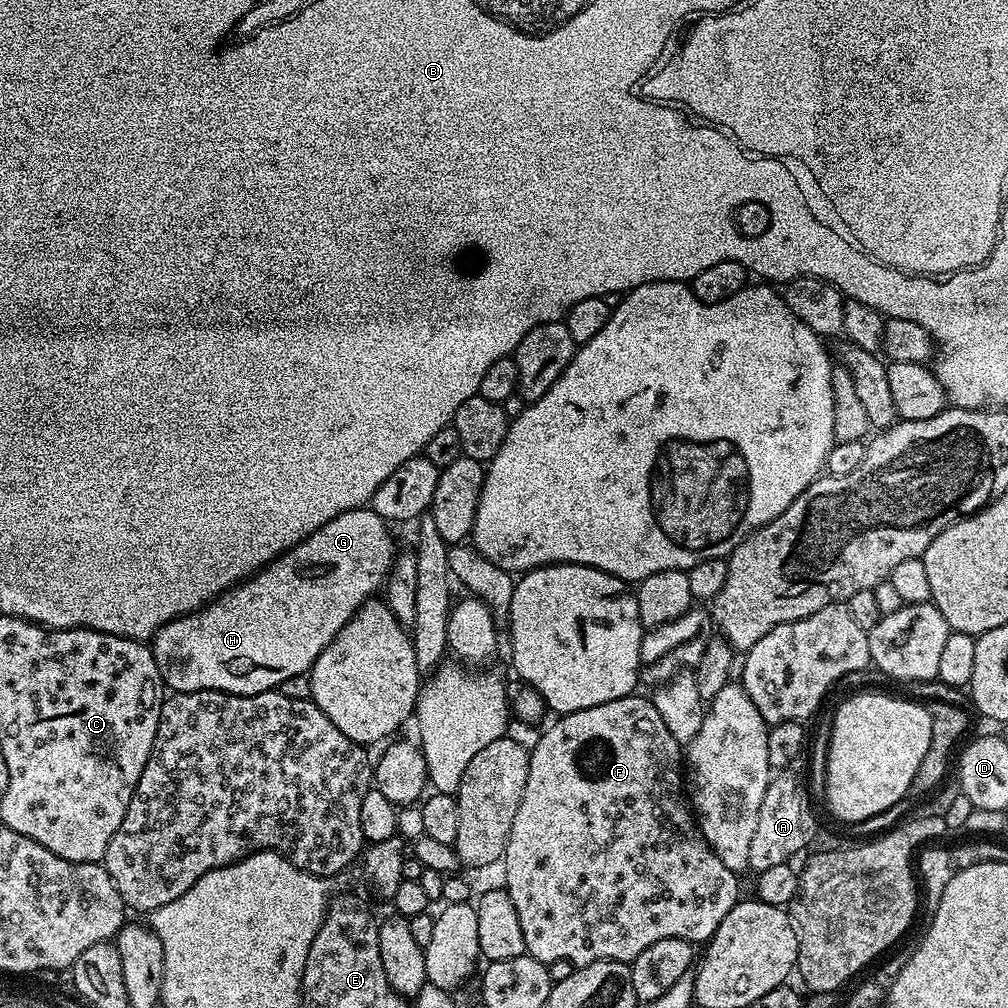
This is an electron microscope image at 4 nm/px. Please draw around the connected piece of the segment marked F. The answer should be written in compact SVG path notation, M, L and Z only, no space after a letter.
M640 695L623 696L614 702L602 702L602 706L590 706L586 710L561 715L541 734L540 741L534 746L531 745L528 753L526 790L522 790L522 802L518 802L518 814L514 814L514 826L510 826L510 838L506 842L506 850L502 857L502 865L504 864L504 880L502 880L502 884L510 894L510 902L514 902L514 910L518 910L518 922L522 926L525 953L543 964L550 965L559 960L570 962L573 966L583 966L594 962L602 962L603 960L630 962L634 958L638 958L638 954L642 954L642 950L646 950L646 946L654 946L654 942L662 942L662 938L682 938L690 941L693 946L700 946L712 937L714 930L718 930L718 926L722 926L722 918L726 918L726 914L730 914L730 910L741 899L740 884L736 881L739 880L737 873L726 870L726 866L722 866L722 861L719 860L718 854L714 854L714 850L710 850L706 838L700 832L700 825L696 823L693 809L686 799L686 784L682 779L682 746L670 734L670 730L666 730L666 722L662 722L662 718L658 715L658 710L653 706L651 699L647 695Z

